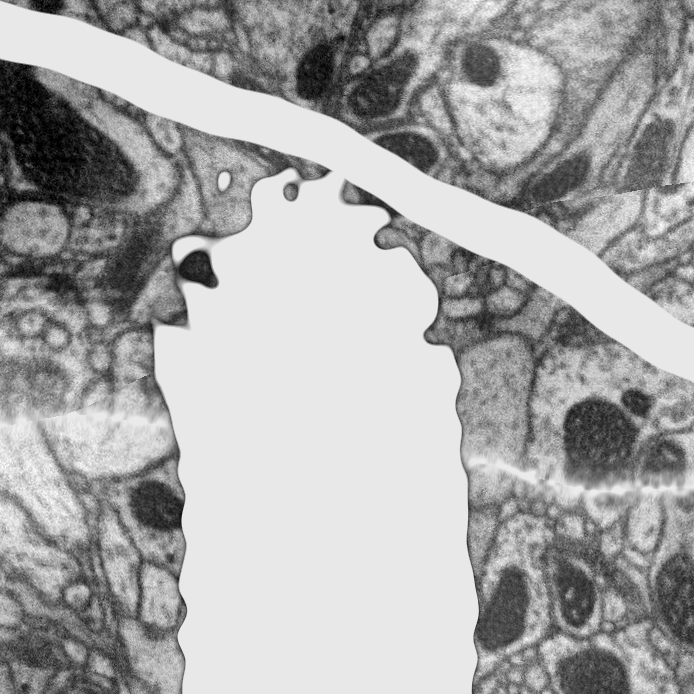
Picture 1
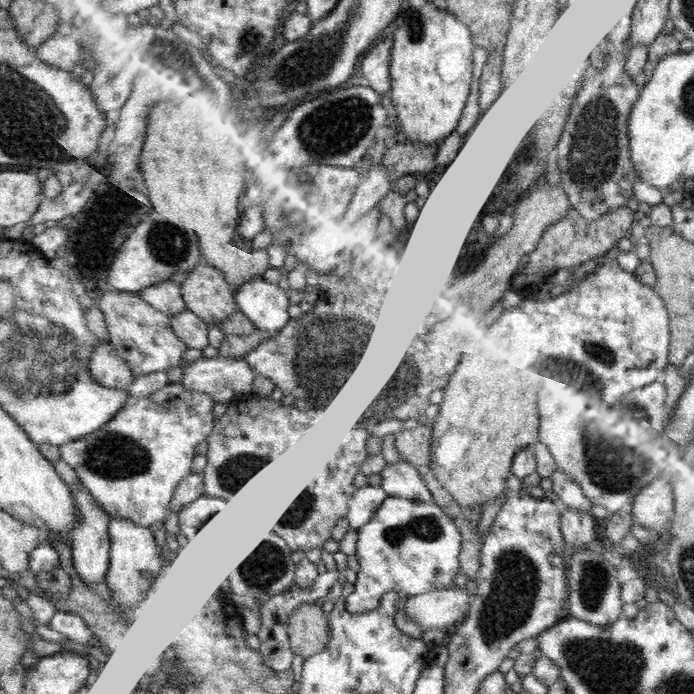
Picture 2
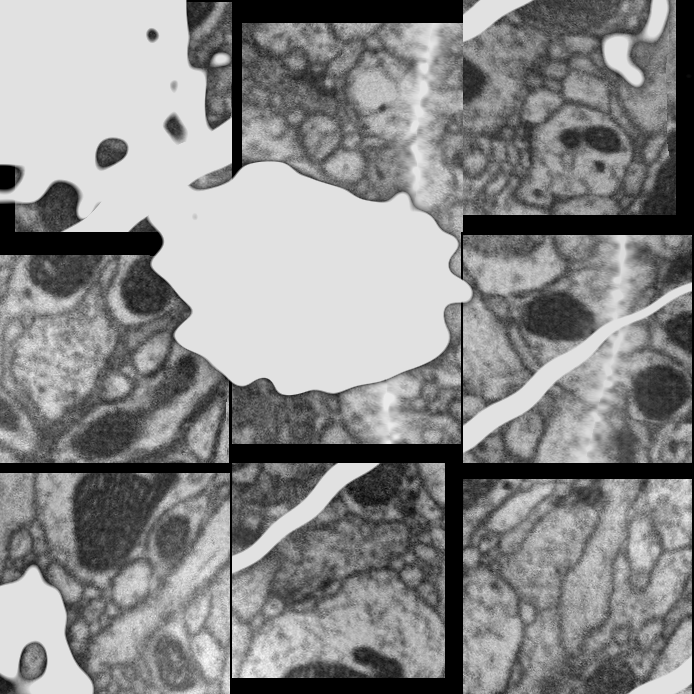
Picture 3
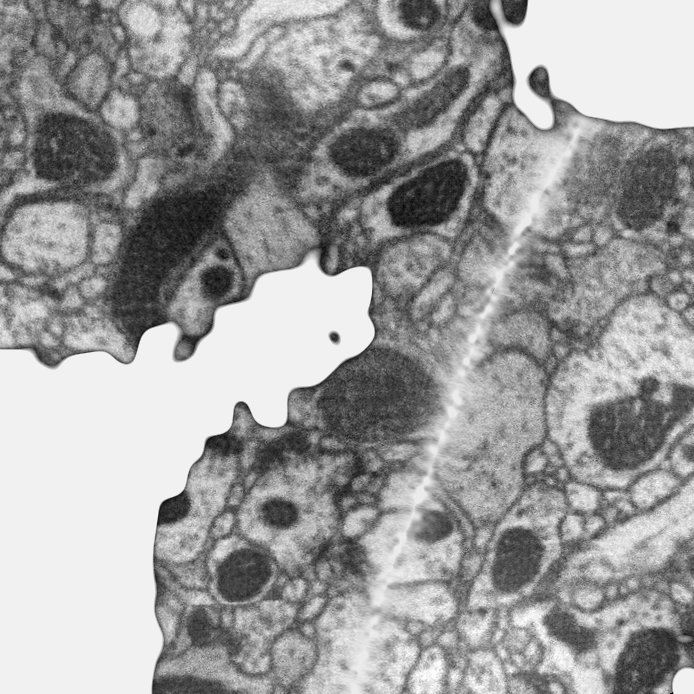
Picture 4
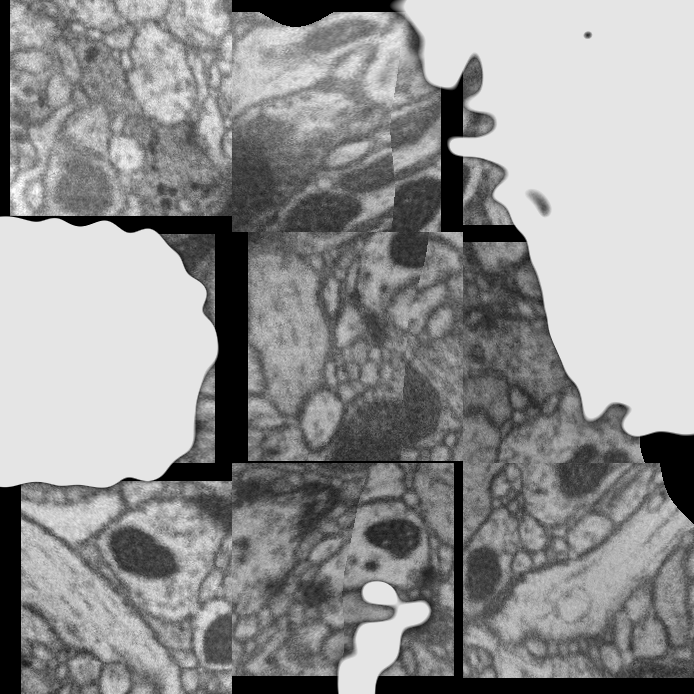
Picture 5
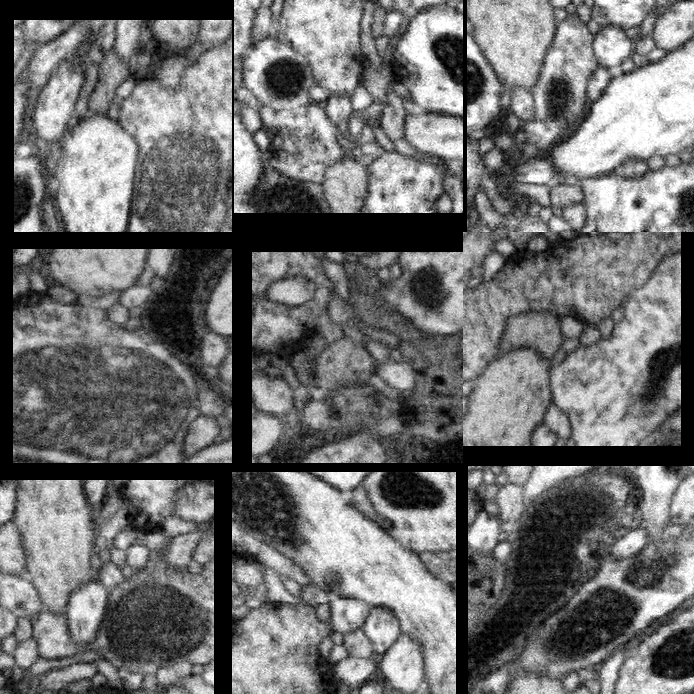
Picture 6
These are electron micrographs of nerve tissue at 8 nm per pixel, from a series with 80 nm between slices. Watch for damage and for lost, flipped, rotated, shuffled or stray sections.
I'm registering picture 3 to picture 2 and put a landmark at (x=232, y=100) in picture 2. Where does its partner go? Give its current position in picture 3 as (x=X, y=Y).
(x=54, y=453)

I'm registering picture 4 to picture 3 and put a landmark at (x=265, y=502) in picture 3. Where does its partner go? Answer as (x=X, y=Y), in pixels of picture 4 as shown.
(x=550, y=242)

